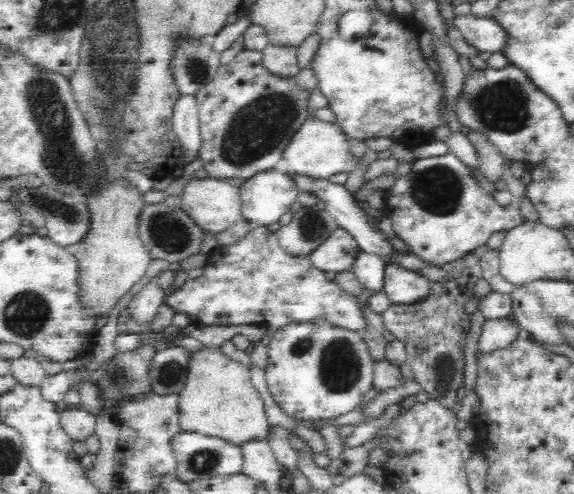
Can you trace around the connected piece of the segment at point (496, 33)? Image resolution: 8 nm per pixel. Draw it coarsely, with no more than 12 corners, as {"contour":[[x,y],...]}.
{"contour":[[455,16],[479,52],[501,53],[509,35],[494,18]]}

